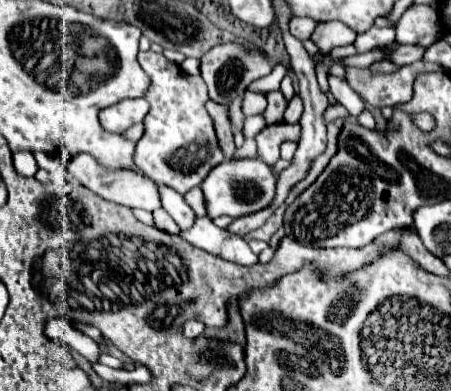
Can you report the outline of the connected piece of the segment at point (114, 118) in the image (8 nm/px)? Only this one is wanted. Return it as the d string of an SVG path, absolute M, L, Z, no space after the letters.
M126 99L112 107L100 111L100 123L110 133L124 133L134 123L140 123L146 117L150 105L146 99Z

